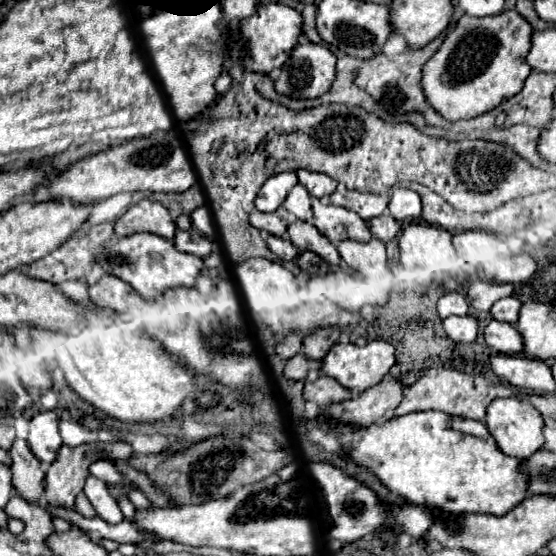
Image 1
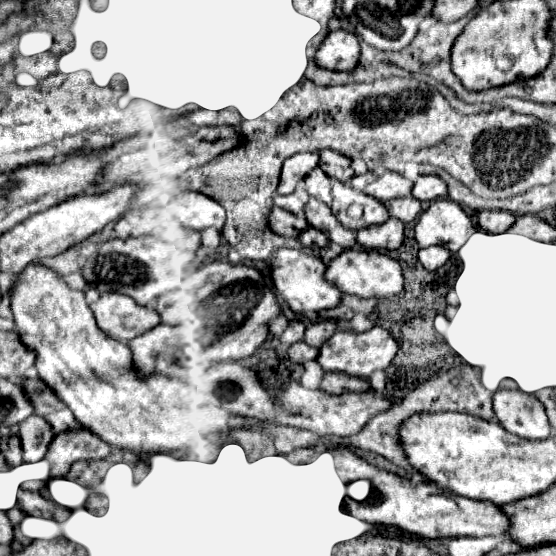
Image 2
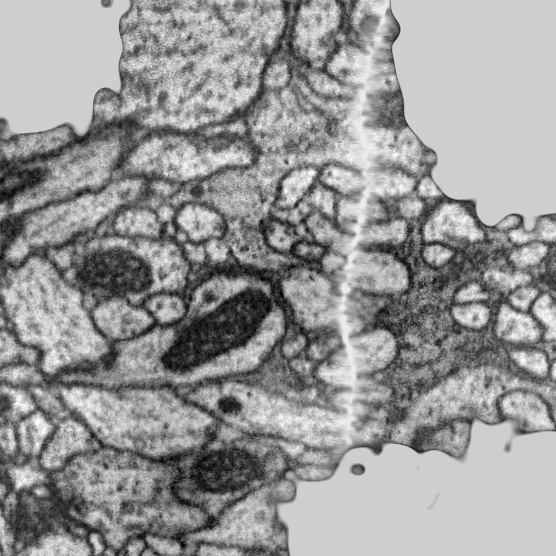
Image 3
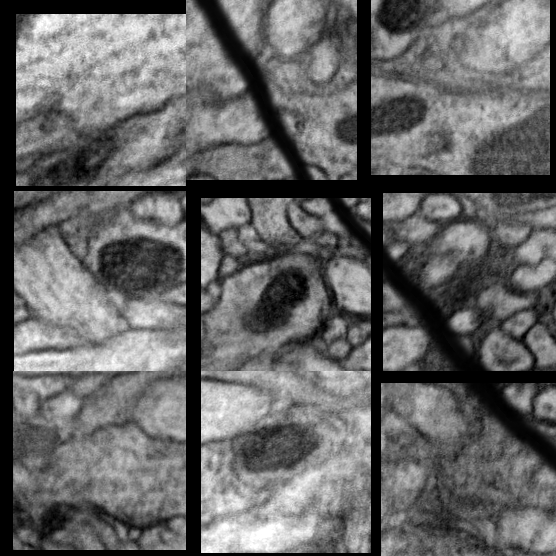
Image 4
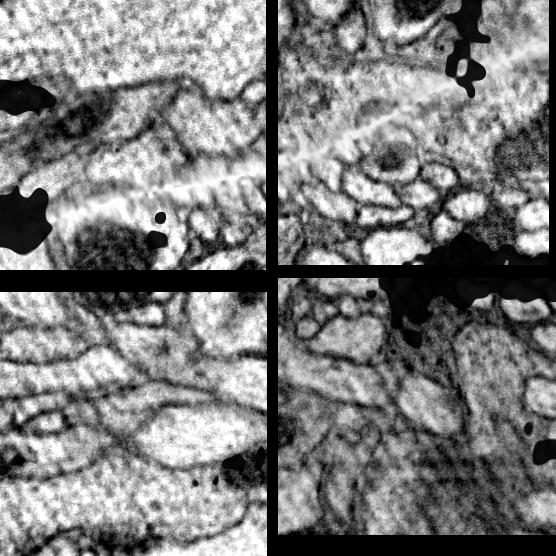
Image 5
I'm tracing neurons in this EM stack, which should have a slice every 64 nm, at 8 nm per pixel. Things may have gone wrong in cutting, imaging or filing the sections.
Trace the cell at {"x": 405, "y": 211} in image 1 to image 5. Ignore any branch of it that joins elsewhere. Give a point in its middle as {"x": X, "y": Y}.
{"x": 446, "y": 178}

